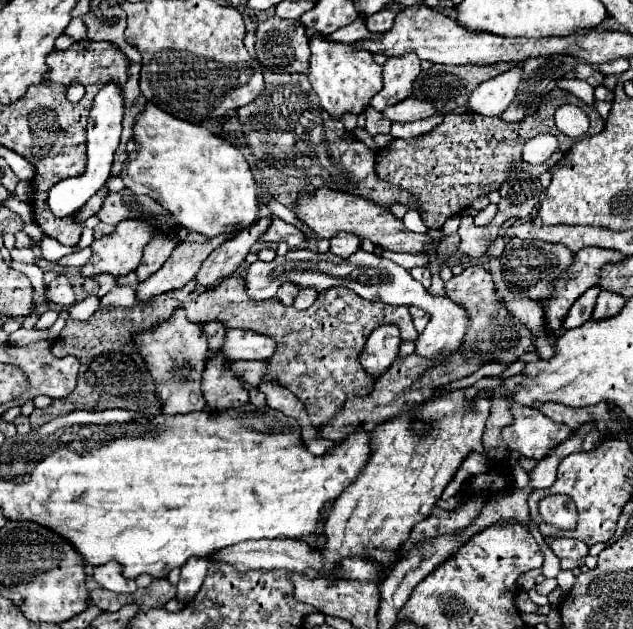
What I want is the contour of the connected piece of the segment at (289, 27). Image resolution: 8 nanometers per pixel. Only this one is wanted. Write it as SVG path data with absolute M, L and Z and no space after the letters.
M272 16L256 30L256 54L264 68L276 74L308 74L310 48L304 24Z

